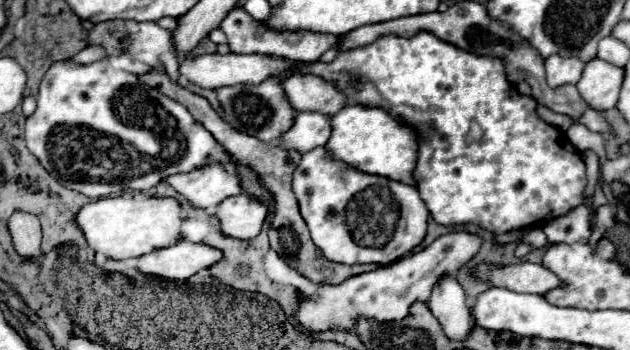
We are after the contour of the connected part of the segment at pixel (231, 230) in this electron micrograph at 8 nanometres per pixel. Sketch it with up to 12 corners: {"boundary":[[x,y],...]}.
{"boundary":[[247,194],[225,198],[215,210],[221,232],[255,238],[267,208]]}

